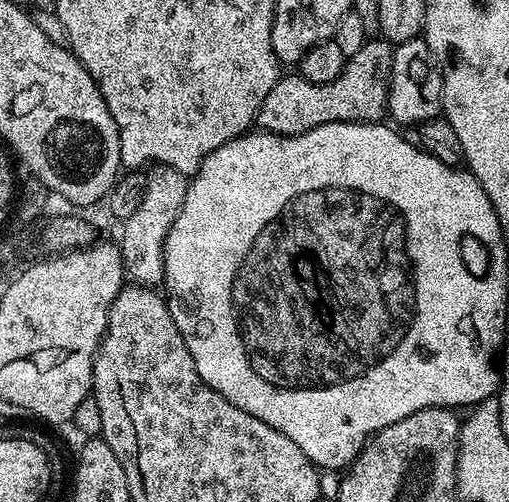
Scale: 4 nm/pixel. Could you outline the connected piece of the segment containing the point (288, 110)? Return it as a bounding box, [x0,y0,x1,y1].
[255,37,394,135]

